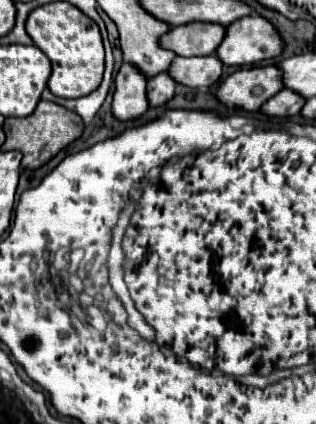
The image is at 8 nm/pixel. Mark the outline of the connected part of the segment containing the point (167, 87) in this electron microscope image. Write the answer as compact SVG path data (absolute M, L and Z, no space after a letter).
M168 71L158 73L156 77L150 77L148 79L148 99L150 99L150 105L156 107L156 105L162 105L168 99L172 99L174 87L176 87L176 81L172 81Z

